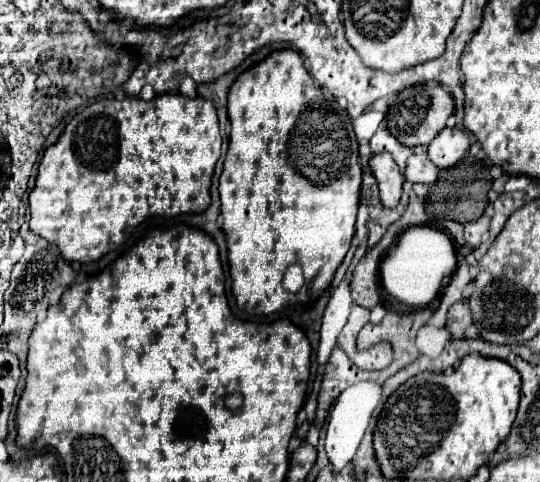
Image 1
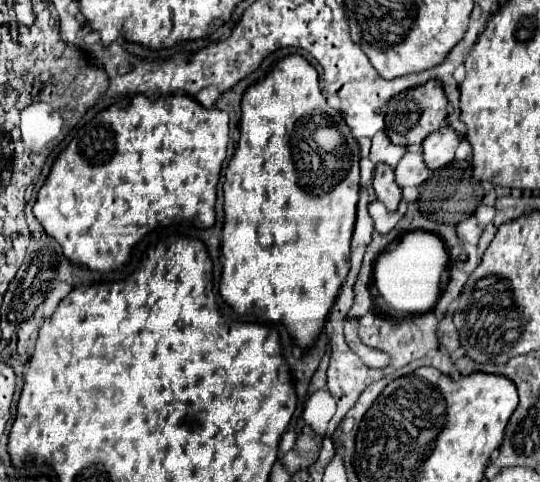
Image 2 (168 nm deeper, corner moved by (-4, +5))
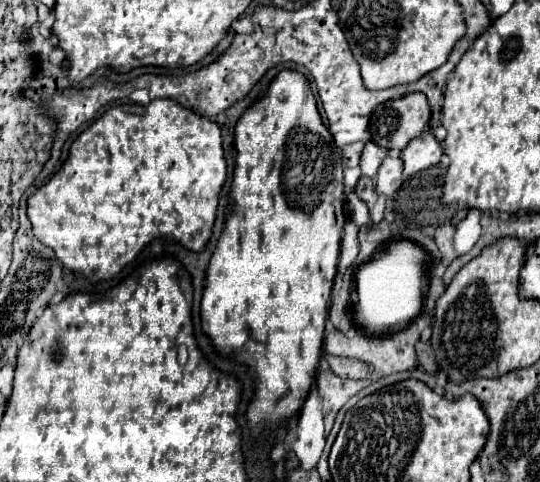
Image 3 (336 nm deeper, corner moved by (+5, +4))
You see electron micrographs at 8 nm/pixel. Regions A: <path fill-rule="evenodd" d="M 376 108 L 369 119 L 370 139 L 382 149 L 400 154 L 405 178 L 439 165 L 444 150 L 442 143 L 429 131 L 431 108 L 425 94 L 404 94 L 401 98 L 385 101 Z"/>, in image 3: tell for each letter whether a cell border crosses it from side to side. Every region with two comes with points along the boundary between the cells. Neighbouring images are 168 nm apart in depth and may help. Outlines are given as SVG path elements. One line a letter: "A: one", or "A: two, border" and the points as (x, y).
A: two, border (428, 131), (423, 131), (415, 136), (399, 153)

